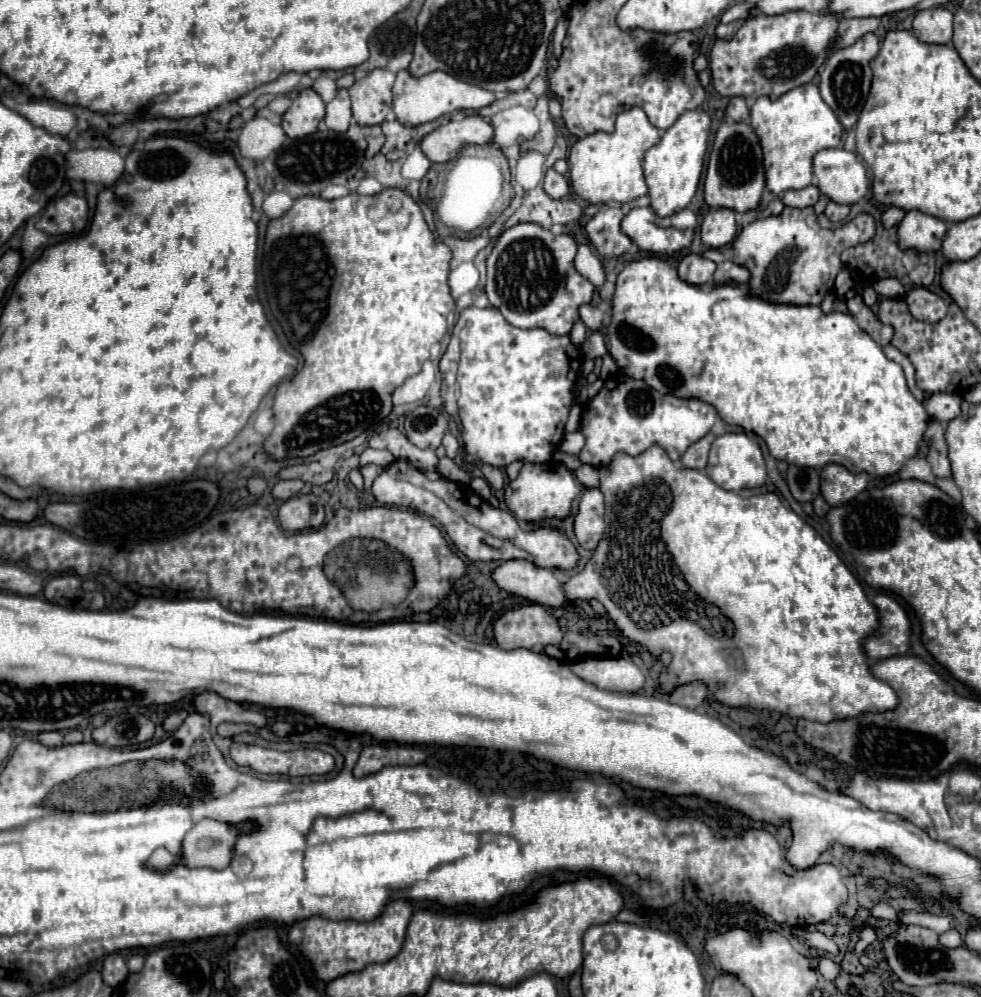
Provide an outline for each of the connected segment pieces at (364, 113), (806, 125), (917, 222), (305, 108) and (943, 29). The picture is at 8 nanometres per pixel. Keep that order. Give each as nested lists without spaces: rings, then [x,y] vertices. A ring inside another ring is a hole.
[[[373,69],[349,89],[353,101],[353,119],[361,127],[381,125],[391,111],[391,89],[395,73],[387,69]]]
[[[813,83],[795,87],[777,99],[759,97],[751,107],[751,127],[759,133],[763,145],[763,165],[767,173],[767,189],[781,197],[789,189],[803,189],[813,181],[811,161],[821,149],[839,147],[843,125],[833,109],[821,99],[819,87]]]
[[[907,211],[899,225],[899,245],[911,245],[913,249],[941,249],[941,241],[947,233],[945,221],[925,215],[921,211]]]
[[[303,89],[299,91],[299,95],[293,99],[291,109],[283,115],[283,129],[289,137],[305,137],[317,131],[319,121],[325,117],[325,103],[323,99],[313,91],[313,89]]]
[[[933,7],[927,11],[919,11],[913,19],[913,33],[921,41],[931,43],[951,43],[953,37],[953,13],[945,7]]]

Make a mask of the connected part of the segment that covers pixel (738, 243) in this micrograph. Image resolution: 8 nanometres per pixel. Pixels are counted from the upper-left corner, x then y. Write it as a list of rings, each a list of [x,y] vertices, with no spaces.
[[[785,207],[781,215],[757,219],[737,235],[737,239],[733,241],[733,261],[739,265],[743,263],[751,271],[751,295],[773,303],[819,305],[833,289],[833,281],[841,271],[839,255],[843,253],[843,249],[867,243],[873,235],[875,219],[869,213],[859,213],[843,227],[823,229],[817,223],[813,207]]]

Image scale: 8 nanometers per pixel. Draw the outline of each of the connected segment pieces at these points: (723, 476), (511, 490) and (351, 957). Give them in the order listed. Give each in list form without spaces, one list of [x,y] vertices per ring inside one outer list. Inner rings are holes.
[[[725,433],[725,435],[717,437],[711,445],[709,463],[707,463],[705,471],[719,487],[731,489],[731,491],[739,491],[745,487],[761,487],[767,479],[763,453],[761,453],[759,445],[745,433]]]
[[[557,461],[543,465],[523,463],[519,477],[511,481],[509,487],[505,489],[505,503],[515,513],[517,519],[539,523],[543,519],[565,519],[567,515],[571,515],[573,501],[579,497],[579,493],[581,493],[581,485],[563,463]]]
[[[391,901],[383,915],[373,921],[331,921],[323,917],[311,917],[295,923],[289,929],[289,943],[299,947],[303,957],[311,963],[313,973],[319,981],[333,981],[341,975],[361,971],[371,963],[385,963],[393,959],[403,945],[405,931],[411,919],[411,905],[407,901]]]

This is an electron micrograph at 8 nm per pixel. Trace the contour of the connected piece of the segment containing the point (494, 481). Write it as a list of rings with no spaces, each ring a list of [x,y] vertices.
[[[483,464],[480,467],[484,478],[490,484],[492,489],[498,490],[504,486],[505,483],[505,473],[502,472],[499,468]]]

